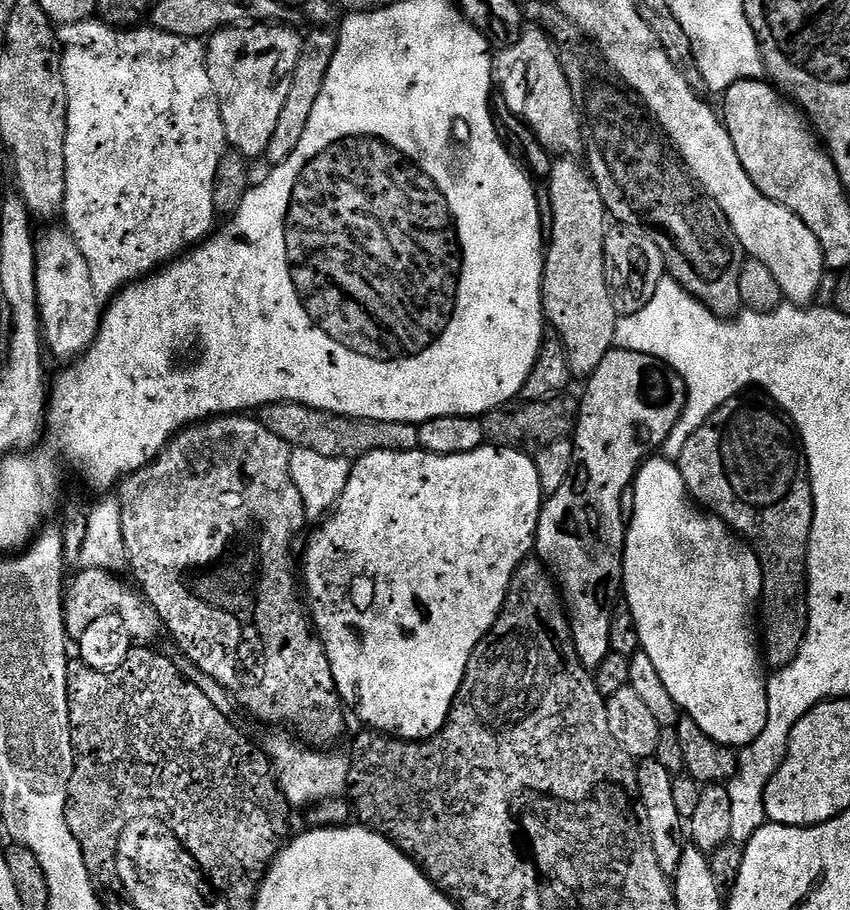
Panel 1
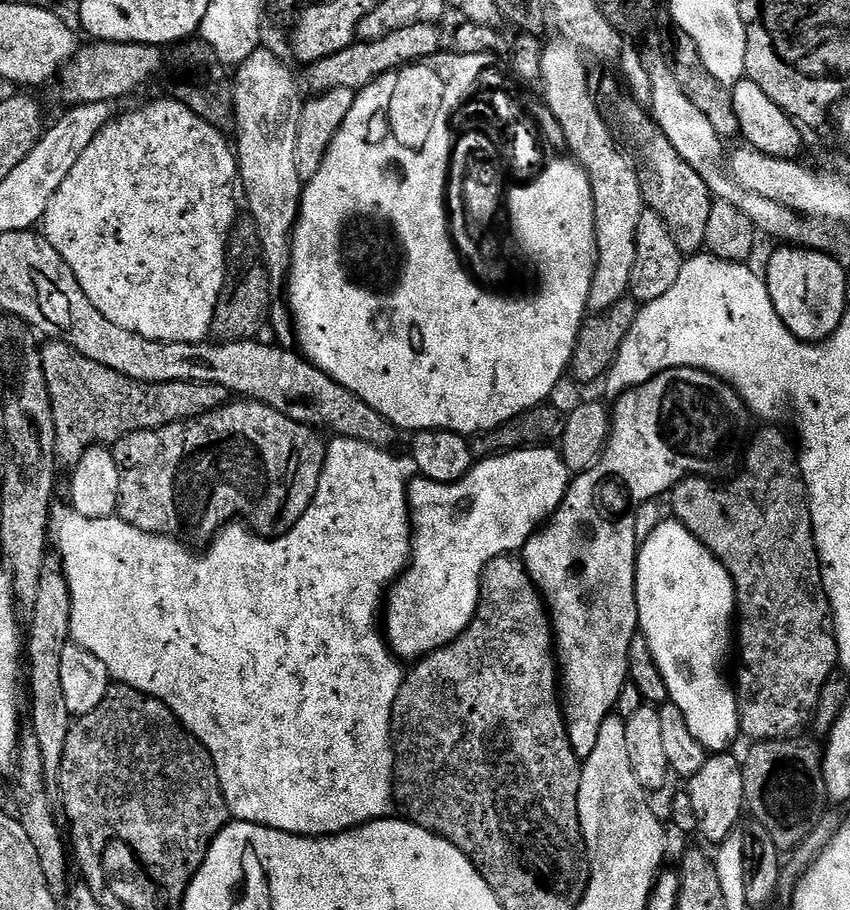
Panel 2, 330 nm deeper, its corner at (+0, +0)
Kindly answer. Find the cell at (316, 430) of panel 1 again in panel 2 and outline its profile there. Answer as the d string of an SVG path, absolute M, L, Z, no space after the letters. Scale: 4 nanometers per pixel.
M60 340L45 343L45 345L43 345L40 357L44 363L46 386L48 387L50 402L52 403L52 413L54 414L54 426L56 427L56 456L61 465L68 464L67 466L75 466L88 448L112 446L115 445L116 441L121 440L123 436L128 436L132 432L141 432L147 428L161 428L167 424L173 424L174 422L193 420L196 416L205 416L208 412L215 412L217 408L220 408L223 404L229 403L230 400L229 392L220 384L211 384L210 382L162 382L161 384L147 384L146 382L138 382L137 380L126 378L122 374L118 374L114 370L110 370L98 362L90 362L90 358L78 354L78 350L74 350L69 344L63 344Z

